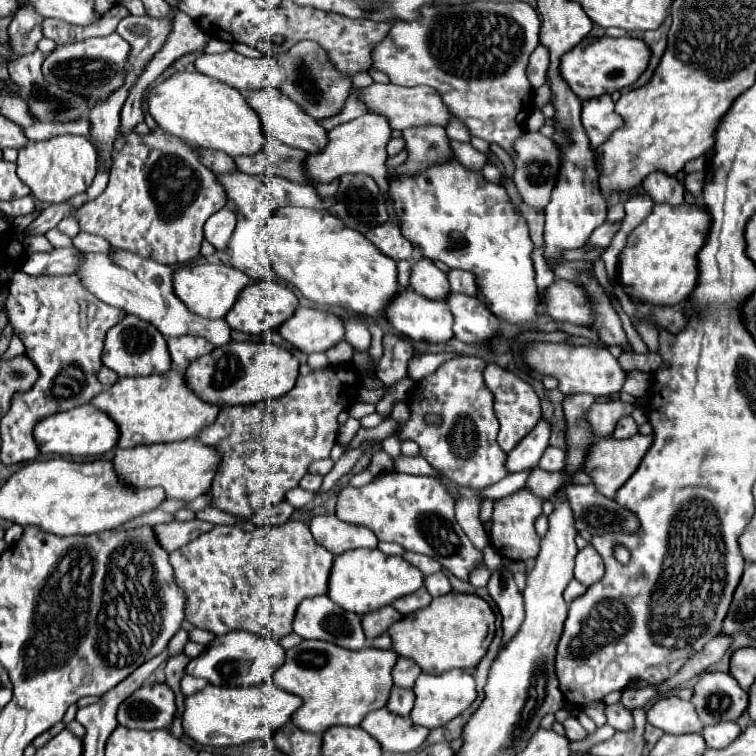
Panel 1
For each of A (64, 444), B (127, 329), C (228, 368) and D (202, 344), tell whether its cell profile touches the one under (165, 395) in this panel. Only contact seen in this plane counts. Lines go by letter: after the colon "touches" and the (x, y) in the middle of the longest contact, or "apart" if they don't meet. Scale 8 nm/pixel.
A: touches (110, 418)
B: touches (145, 375)
C: touches (199, 396)
D: touches (179, 369)

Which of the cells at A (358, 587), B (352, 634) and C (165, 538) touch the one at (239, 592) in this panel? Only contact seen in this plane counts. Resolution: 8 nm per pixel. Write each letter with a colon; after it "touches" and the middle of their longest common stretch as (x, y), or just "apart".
A: touches (329, 575)
B: touches (298, 607)
C: touches (192, 540)

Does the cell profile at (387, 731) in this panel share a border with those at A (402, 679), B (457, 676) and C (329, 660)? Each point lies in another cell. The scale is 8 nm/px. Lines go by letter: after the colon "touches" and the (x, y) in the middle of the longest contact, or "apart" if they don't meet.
A: apart
B: touches (419, 724)
C: touches (370, 713)

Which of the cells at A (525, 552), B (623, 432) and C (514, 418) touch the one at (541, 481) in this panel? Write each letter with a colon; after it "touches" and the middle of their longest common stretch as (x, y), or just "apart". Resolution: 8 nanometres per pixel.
A: touches (534, 492)
B: apart
C: apart

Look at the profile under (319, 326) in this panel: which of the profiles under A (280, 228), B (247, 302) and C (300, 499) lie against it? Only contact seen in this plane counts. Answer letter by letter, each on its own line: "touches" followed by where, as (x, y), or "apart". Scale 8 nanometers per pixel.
A: touches (325, 307)
B: touches (288, 317)
C: apart

